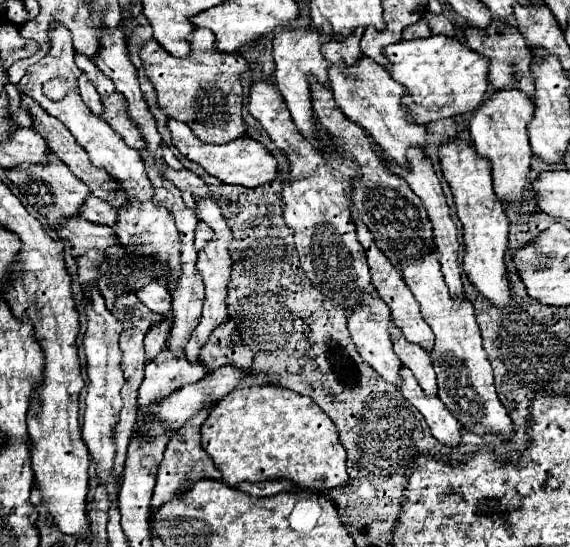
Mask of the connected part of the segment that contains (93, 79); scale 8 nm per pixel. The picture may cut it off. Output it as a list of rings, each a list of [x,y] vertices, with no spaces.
[[[76,53],[76,65],[78,65],[80,71],[84,71],[88,75],[90,83],[96,87],[96,91],[100,95],[110,95],[114,91],[114,83],[90,59],[84,59],[84,55]]]

